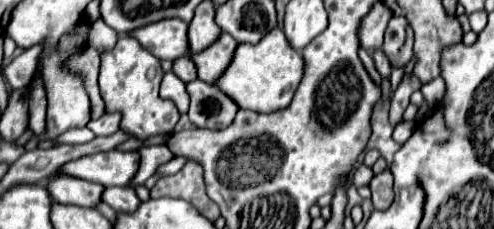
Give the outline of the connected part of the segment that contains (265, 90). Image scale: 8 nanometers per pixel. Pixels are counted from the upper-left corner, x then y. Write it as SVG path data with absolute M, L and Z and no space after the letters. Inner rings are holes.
M273 28L271 32L267 32L267 36L263 36L263 40L259 40L259 44L237 44L231 64L213 84L219 90L227 92L227 96L231 96L231 100L235 100L239 108L247 108L253 112L275 112L287 108L293 92L301 82L301 76L301 54L289 46L285 34L279 28Z

